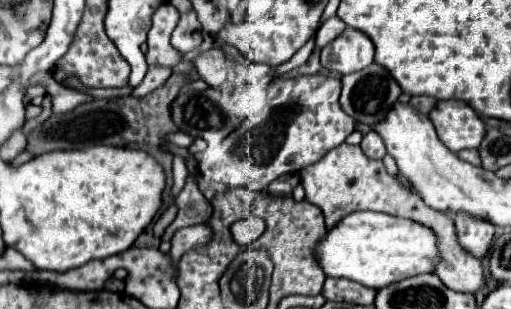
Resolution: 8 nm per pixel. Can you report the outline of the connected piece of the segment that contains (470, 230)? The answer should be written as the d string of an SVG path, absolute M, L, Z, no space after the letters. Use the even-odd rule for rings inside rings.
M467 214L455 216L455 230L457 230L457 242L467 250L471 256L483 260L489 254L495 228L489 226L489 222L483 222L481 218L467 218Z

